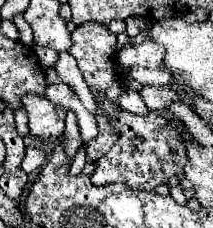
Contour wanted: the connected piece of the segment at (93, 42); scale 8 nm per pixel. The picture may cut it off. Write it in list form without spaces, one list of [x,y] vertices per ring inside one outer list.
[[[84,23],[80,27],[76,27],[72,31],[72,47],[68,49],[70,55],[74,55],[74,59],[78,61],[78,69],[84,75],[84,81],[88,83],[88,87],[92,89],[92,93],[96,95],[100,89],[116,103],[120,91],[122,91],[122,83],[118,81],[118,75],[114,71],[116,65],[116,55],[114,55],[114,45],[116,45],[116,35],[108,31],[108,27],[98,25],[98,23]]]

